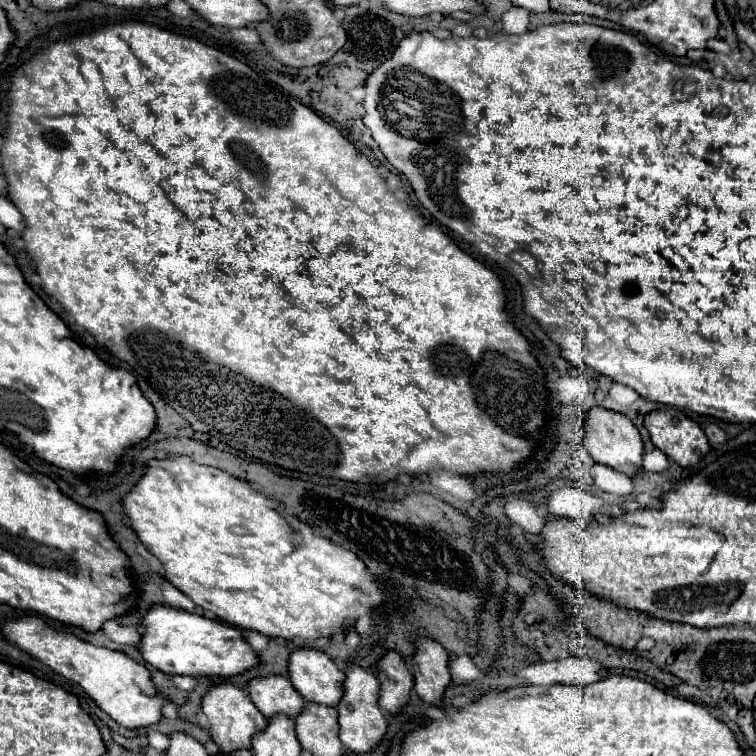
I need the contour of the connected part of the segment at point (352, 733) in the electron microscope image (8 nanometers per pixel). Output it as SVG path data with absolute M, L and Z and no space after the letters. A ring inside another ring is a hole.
M350 665L346 669L344 697L338 705L338 723L340 723L340 741L354 753L370 753L378 747L382 737L388 731L388 721L378 707L378 679L374 673Z

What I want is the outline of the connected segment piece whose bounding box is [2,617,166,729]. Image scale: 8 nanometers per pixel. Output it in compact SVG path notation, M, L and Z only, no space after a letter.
M40 617L6 621L2 623L2 633L8 641L16 643L20 649L40 659L52 671L78 683L84 693L94 699L94 703L122 727L140 729L156 725L162 719L162 707L166 703L166 697L158 693L156 685L152 683L150 671L144 665L136 663L132 657L120 651L94 647L92 643L86 643L72 633L56 631L48 627Z

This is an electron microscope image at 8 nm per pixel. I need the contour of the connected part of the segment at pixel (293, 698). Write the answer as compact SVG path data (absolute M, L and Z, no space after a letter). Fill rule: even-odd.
M282 675L254 679L248 685L248 695L266 719L280 713L288 715L290 719L296 719L306 707L306 701L292 687L292 683Z

